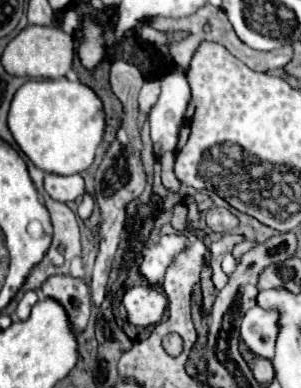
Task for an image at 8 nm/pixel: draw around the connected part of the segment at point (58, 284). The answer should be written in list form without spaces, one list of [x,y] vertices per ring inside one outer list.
[[[69,274],[49,276],[41,286],[41,294],[57,298],[65,306],[75,332],[81,332],[87,326],[91,312],[91,296],[87,284],[81,278],[73,278]]]

